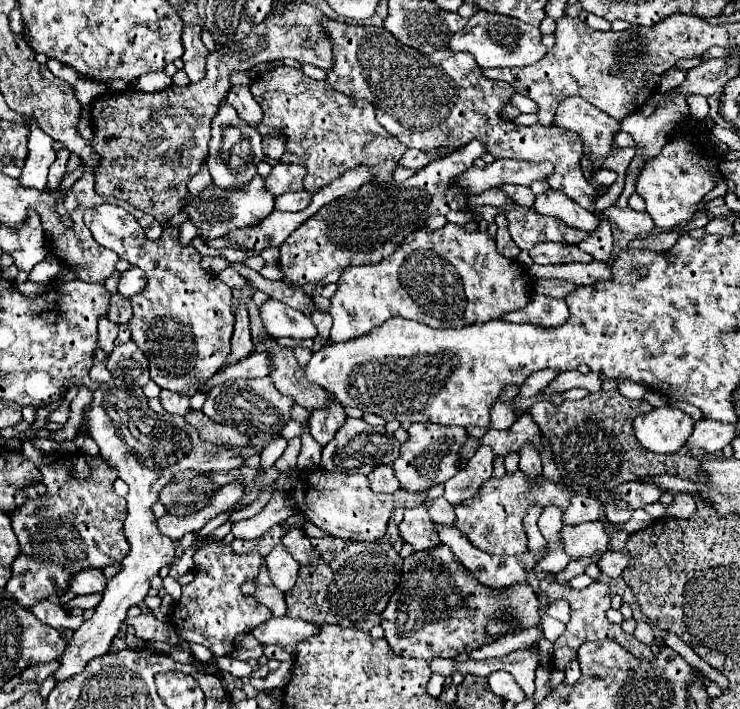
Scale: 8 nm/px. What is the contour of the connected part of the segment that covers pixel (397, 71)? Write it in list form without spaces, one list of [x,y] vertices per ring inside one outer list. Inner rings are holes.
[[[326,19],[326,31],[334,35],[334,71],[328,71],[328,83],[350,97],[356,99],[368,99],[376,107],[376,119],[378,123],[398,137],[400,143],[406,147],[414,147],[420,151],[436,151],[440,147],[456,151],[458,147],[468,145],[472,139],[478,139],[490,155],[496,159],[508,157],[508,159],[526,159],[526,161],[550,161],[554,165],[554,175],[548,179],[548,185],[554,191],[562,191],[576,203],[580,203],[584,209],[594,209],[594,187],[588,179],[584,179],[580,171],[580,159],[584,155],[582,139],[572,133],[564,131],[560,127],[522,127],[516,125],[510,119],[502,117],[502,107],[510,103],[510,97],[514,95],[514,89],[506,81],[488,79],[482,75],[482,69],[478,67],[476,59],[466,51],[452,51],[452,49],[438,49],[432,55],[422,55],[420,51],[414,51],[412,47],[400,45],[384,27],[358,27],[358,25],[346,25],[332,19]]]

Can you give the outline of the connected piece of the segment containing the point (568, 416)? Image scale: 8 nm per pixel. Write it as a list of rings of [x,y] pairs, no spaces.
[[[598,391],[580,401],[566,401],[562,405],[536,401],[528,413],[540,427],[542,435],[550,441],[554,463],[564,483],[570,485],[578,495],[598,497],[600,493],[612,491],[622,483],[650,475],[674,473],[682,475],[684,479],[696,479],[696,473],[700,473],[700,459],[690,457],[686,449],[672,455],[660,455],[650,453],[640,445],[634,435],[632,421],[650,409],[650,403],[626,399],[620,395],[620,391]]]

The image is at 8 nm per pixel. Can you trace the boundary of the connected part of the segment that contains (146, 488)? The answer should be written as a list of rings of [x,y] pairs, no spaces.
[[[102,383],[100,389],[94,393],[94,401],[92,401],[92,407],[90,407],[90,415],[88,415],[88,435],[98,443],[100,447],[100,455],[102,459],[118,471],[118,477],[122,481],[126,481],[130,485],[130,493],[126,495],[126,509],[128,509],[128,517],[126,517],[126,523],[124,523],[124,533],[126,533],[126,539],[130,543],[130,553],[126,555],[126,559],[122,561],[122,569],[120,573],[108,581],[106,585],[106,591],[104,591],[104,597],[100,601],[100,605],[96,607],[94,615],[84,621],[74,637],[68,641],[64,653],[60,655],[60,667],[52,673],[52,677],[56,681],[66,681],[74,675],[78,675],[86,663],[94,657],[100,657],[108,651],[110,647],[110,639],[114,639],[114,635],[118,633],[120,625],[124,623],[126,619],[126,611],[132,607],[132,605],[140,605],[144,601],[144,597],[148,595],[148,589],[150,589],[150,579],[154,575],[158,575],[160,567],[162,565],[170,565],[172,559],[174,559],[174,543],[170,537],[162,535],[158,531],[158,523],[156,523],[156,517],[152,513],[152,505],[158,501],[158,493],[160,489],[170,483],[170,479],[178,473],[178,471],[186,471],[186,469],[196,469],[196,471],[230,471],[230,469],[238,469],[240,465],[244,465],[244,459],[250,457],[252,453],[260,453],[262,447],[236,447],[236,449],[224,449],[220,445],[214,445],[214,443],[208,443],[208,441],[202,441],[198,431],[186,423],[180,415],[170,415],[170,413],[154,413],[148,409],[148,399],[144,397],[142,389],[138,385],[134,387],[114,387],[112,383]]]

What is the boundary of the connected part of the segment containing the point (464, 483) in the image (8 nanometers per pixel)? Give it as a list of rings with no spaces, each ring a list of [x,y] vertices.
[[[478,447],[474,457],[468,459],[466,467],[454,475],[454,479],[446,481],[446,491],[444,497],[452,505],[460,505],[466,499],[472,499],[484,481],[492,477],[492,463],[494,463],[494,453],[490,447]]]

